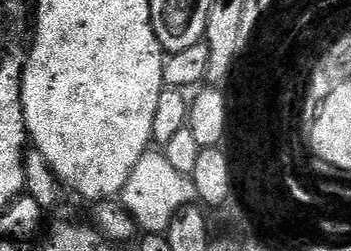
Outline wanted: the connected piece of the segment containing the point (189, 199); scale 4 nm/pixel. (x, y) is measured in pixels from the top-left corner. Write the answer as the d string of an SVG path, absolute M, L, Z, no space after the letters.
M151 148L141 156L135 170L131 172L131 178L122 192L121 202L146 233L163 234L168 231L175 213L194 203L196 197L197 190L192 177L175 169L167 161L164 151Z

